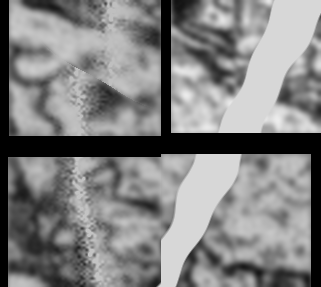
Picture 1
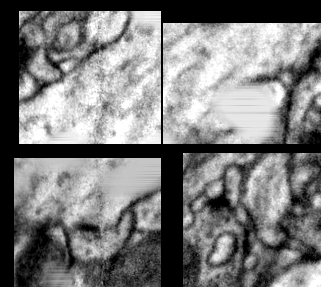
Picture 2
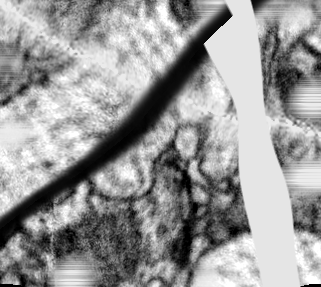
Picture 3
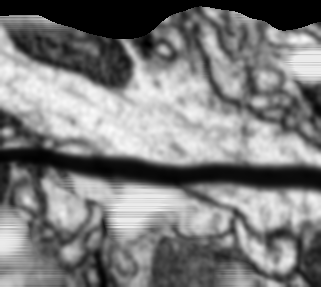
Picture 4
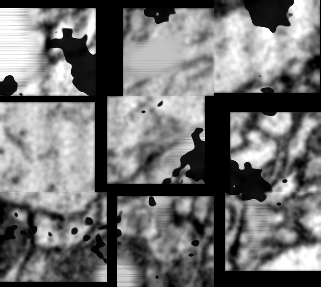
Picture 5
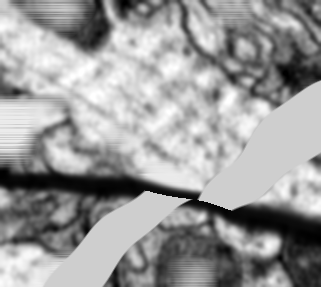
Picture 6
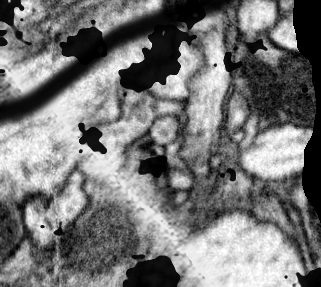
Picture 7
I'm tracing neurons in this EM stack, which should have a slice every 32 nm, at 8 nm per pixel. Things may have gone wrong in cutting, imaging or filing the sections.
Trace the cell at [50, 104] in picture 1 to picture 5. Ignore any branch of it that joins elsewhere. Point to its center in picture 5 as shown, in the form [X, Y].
[261, 150]

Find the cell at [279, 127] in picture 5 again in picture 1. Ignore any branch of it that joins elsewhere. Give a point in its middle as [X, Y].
[31, 68]

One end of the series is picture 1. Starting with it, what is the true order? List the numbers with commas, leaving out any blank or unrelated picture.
1, 7, 3, 4, 6, 2, 5

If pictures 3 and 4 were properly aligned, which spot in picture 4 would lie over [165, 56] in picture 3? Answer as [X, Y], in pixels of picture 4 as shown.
[152, 128]

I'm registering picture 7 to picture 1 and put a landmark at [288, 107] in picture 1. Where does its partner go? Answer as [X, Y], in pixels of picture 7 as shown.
[30, 63]

